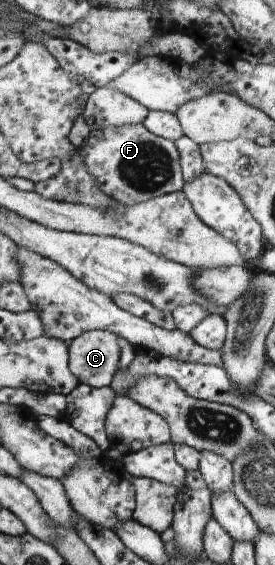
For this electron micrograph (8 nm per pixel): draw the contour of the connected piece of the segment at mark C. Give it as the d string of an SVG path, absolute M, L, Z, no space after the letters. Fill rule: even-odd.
M97 329L86 332L70 344L70 367L81 383L106 387L117 376L122 359L119 335Z

